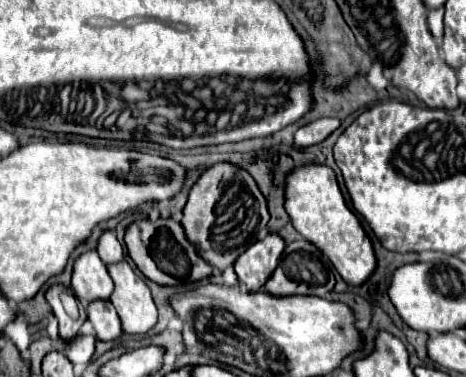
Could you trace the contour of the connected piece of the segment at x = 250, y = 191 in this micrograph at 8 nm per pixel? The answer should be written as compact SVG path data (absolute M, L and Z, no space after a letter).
M222 162L208 168L198 178L190 190L180 224L188 242L196 246L198 256L204 258L212 268L224 270L246 250L252 236L256 242L268 234L268 218L266 200L250 174L244 174L244 170L238 166Z

